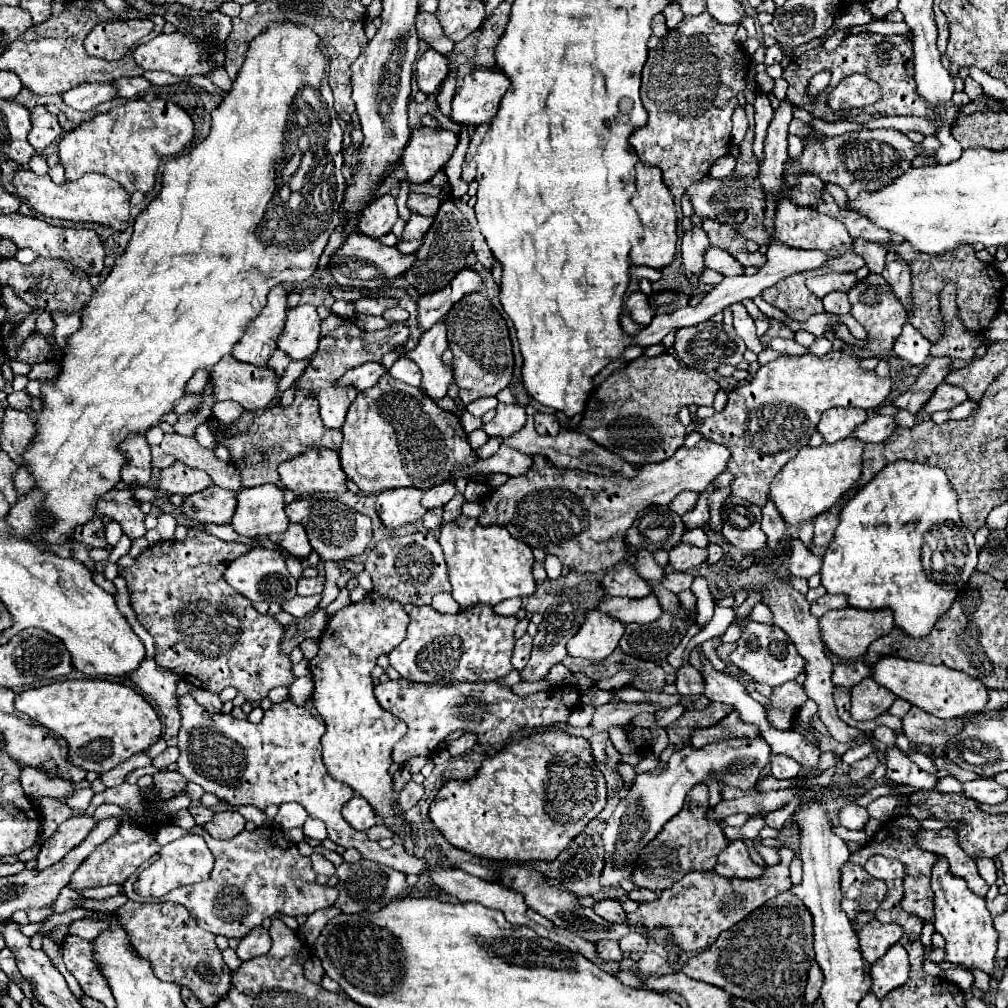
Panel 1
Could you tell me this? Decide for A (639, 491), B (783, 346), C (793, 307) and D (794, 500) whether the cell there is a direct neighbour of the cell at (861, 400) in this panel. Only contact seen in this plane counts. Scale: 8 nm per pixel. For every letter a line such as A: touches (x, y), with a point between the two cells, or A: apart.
A: touches (721, 444)
B: touches (795, 355)
C: apart
D: touches (783, 466)

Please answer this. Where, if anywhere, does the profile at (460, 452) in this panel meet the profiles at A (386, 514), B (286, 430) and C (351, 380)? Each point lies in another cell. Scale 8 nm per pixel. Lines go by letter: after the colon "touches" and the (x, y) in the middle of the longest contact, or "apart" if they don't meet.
A: touches (401, 487)
B: touches (342, 440)
C: touches (374, 384)

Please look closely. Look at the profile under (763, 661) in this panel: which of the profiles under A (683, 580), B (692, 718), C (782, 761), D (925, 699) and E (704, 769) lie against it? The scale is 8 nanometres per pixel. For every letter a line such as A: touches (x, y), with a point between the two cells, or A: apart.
A: apart
B: apart
C: apart
D: apart
E: apart

